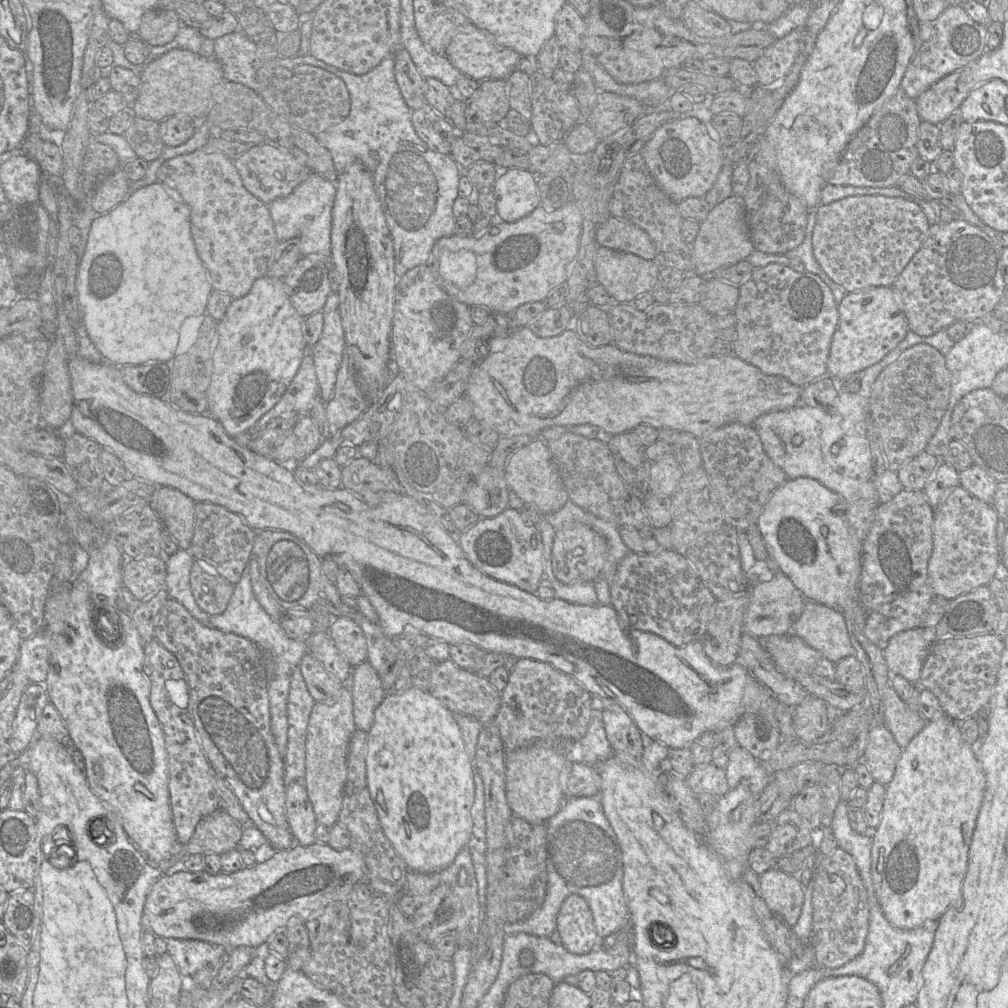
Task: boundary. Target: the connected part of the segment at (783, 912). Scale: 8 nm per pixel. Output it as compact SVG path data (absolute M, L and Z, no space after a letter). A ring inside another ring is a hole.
M771 868L759 876L759 886L769 910L794 926L804 903L804 886L797 875Z

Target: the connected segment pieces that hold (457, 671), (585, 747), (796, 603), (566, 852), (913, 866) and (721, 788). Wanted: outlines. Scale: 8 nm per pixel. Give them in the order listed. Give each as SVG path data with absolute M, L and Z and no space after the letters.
M451 659L437 663L431 675L428 691L453 714L473 716L481 724L493 722L501 707L501 693L493 687L488 678L476 671L458 667Z
M603 712L593 713L586 734L577 741L577 759L597 766L612 755L603 724Z
M777 571L769 582L753 584L749 591L749 606L744 618L744 631L758 639L771 635L786 635L799 620L807 599L802 592L781 571Z
M599 797L566 798L559 811L546 822L546 826L547 886L544 903L524 920L505 925L507 936L524 932L546 936L553 943L562 944L556 930L556 919L562 903L571 894L578 894L587 901L599 938L604 939L621 929L629 918L623 893L623 856Z
M947 715L926 722L924 728L903 749L896 765L892 781L886 786L885 800L881 812L881 820L876 829L872 829L873 844L871 851L871 877L885 918L901 929L913 929L931 921L939 920L960 899L962 884L968 870L969 850L975 830L977 817L983 801L986 777L981 763L975 753L977 746L970 746L961 737L959 723Z
M713 763L695 766L686 779L689 788L697 796L708 793L720 798L730 790L725 769L715 766Z

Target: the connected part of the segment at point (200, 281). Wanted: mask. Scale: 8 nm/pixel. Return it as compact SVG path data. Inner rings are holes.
M156 181L136 190L112 210L95 218L79 261L76 291L81 321L105 362L123 367L152 360L173 360L184 322L190 317L207 315L213 293L192 238L189 207L180 194Z

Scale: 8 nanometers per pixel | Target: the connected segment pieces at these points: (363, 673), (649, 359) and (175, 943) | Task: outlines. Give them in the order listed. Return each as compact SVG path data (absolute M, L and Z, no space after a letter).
M369 661L352 668L352 699L356 729L368 732L374 721L374 713L387 696L381 678Z
M521 327L508 337L494 337L492 339L486 359L477 364L472 371L465 397L472 406L473 419L495 431L500 438L509 438L517 435L536 437L550 427L582 424L595 425L610 434L618 435L631 431L640 424L648 424L657 430L671 428L679 432L692 434L699 439L706 432L710 432L726 424L740 423L743 425L753 425L755 420L763 414L795 407L800 403L801 391L801 387L792 384L783 377L764 374L757 367L743 361L734 354L721 357L709 355L696 364L681 364L652 356L625 352L617 348L614 344L592 347L582 341L572 327L567 328L557 336L549 338L538 337L528 327Z
M167 940L167 953L173 958L182 977L188 980L210 961L222 961L231 949L200 940Z

